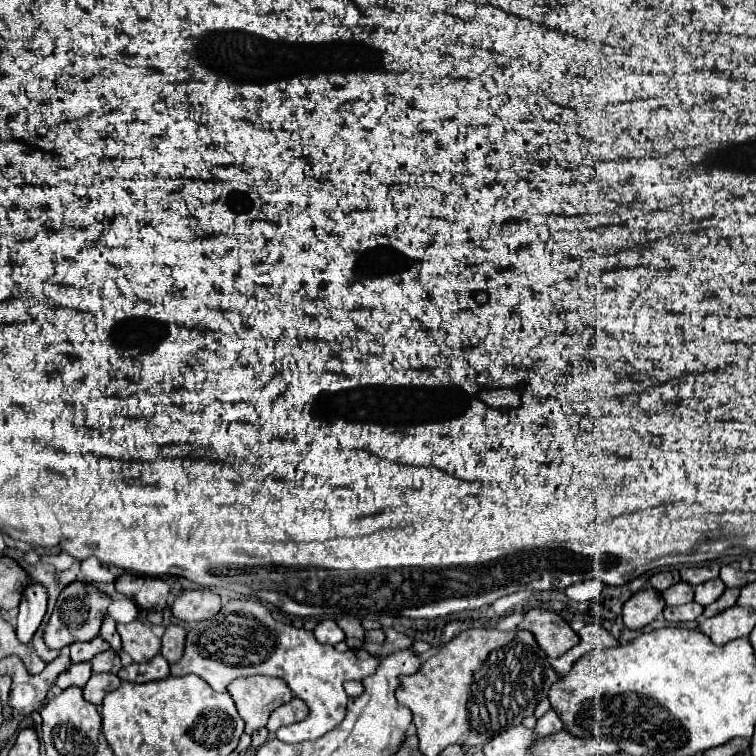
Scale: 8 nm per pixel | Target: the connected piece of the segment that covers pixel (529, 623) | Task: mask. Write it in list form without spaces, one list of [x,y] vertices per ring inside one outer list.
[[[529,609],[519,623],[519,629],[531,631],[537,637],[537,645],[551,659],[561,657],[565,651],[579,643],[579,635],[557,613],[551,611]]]

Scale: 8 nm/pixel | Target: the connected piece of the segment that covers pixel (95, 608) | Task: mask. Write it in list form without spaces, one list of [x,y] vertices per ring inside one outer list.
[[[77,581],[77,583],[67,585],[61,591],[61,595],[57,599],[57,605],[55,605],[55,611],[53,611],[53,615],[51,615],[51,619],[45,627],[45,633],[43,633],[45,645],[51,647],[51,649],[63,649],[63,647],[71,645],[73,641],[91,641],[91,639],[95,639],[99,635],[101,619],[103,619],[103,613],[107,613],[109,603],[111,603],[111,597],[101,593],[91,583]]]

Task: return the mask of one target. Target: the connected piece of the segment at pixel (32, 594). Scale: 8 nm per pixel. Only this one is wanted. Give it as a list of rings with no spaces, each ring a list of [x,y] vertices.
[[[29,581],[21,603],[19,603],[19,615],[17,615],[17,637],[23,643],[29,643],[37,627],[41,625],[47,611],[47,589],[37,583]]]

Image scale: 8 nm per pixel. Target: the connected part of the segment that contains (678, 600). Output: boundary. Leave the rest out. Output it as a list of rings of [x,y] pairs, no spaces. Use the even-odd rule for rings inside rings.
[[[681,581],[681,583],[675,583],[673,587],[665,589],[661,595],[667,605],[685,605],[685,603],[693,601],[693,587]]]

